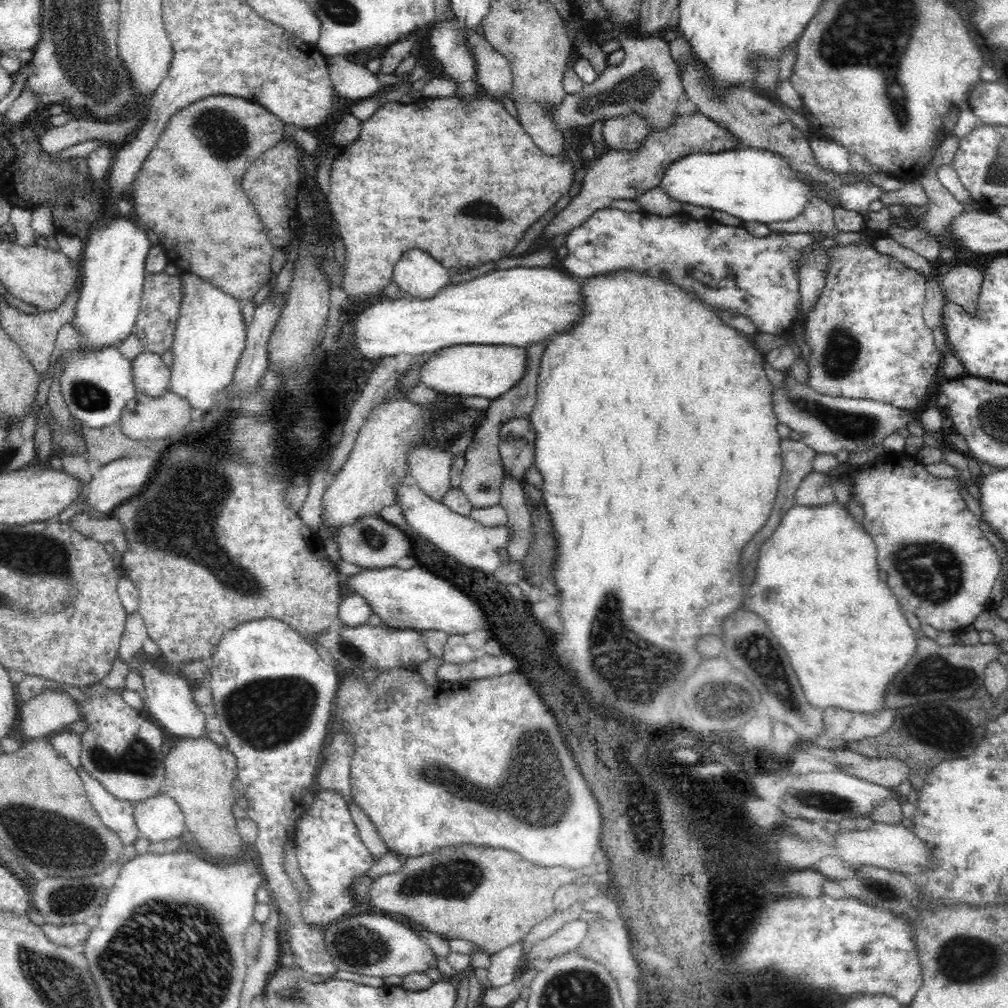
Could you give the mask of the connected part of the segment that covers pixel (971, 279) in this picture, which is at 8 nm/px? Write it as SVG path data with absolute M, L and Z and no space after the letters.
M970 265L952 267L943 275L940 286L945 296L945 301L956 302L968 314L977 310L983 271Z

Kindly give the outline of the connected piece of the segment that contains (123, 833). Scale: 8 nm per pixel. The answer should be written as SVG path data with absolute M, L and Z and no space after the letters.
M80 765L78 775L84 784L88 801L100 816L101 821L113 830L121 842L132 845L140 838L140 832L134 822L134 804L116 799L116 796L108 793L104 786Z

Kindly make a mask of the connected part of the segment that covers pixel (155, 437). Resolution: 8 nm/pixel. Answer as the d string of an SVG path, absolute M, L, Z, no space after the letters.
M166 391L162 396L152 398L146 395L137 395L129 400L122 409L120 419L120 430L124 436L135 441L158 441L165 440L190 424L194 416L191 406L185 398L180 398L177 394Z

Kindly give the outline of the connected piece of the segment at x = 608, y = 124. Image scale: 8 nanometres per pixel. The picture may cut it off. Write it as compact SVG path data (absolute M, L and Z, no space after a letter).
M637 112L608 118L602 128L604 148L610 150L621 150L622 147L632 148L637 143L644 142L648 132L645 118L641 118Z

